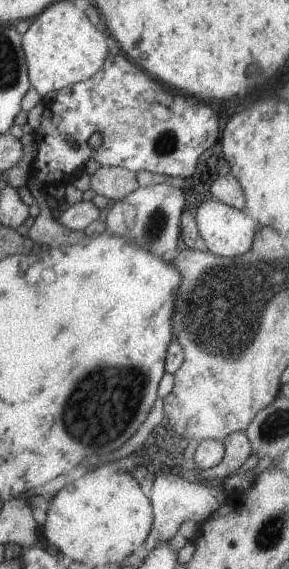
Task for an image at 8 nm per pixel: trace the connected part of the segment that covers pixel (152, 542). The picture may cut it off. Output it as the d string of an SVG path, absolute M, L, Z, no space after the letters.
M162 469L158 471L152 485L150 486L150 505L153 513L152 525L144 540L145 550L149 552L158 542L167 541L177 534L179 525L185 520L193 520L198 524L202 523L211 513L219 508L219 505L225 500L225 490L223 492L217 492L219 490L209 488L205 486L205 480L199 479L199 482L189 482L185 478L178 476L177 471L172 469Z

